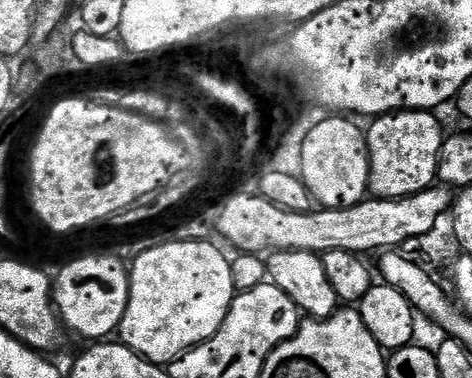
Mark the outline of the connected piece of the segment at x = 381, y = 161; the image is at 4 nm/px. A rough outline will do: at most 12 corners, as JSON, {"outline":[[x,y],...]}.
{"outline":[[432,111],[378,116],[367,128],[369,192],[434,187],[446,138]]}

